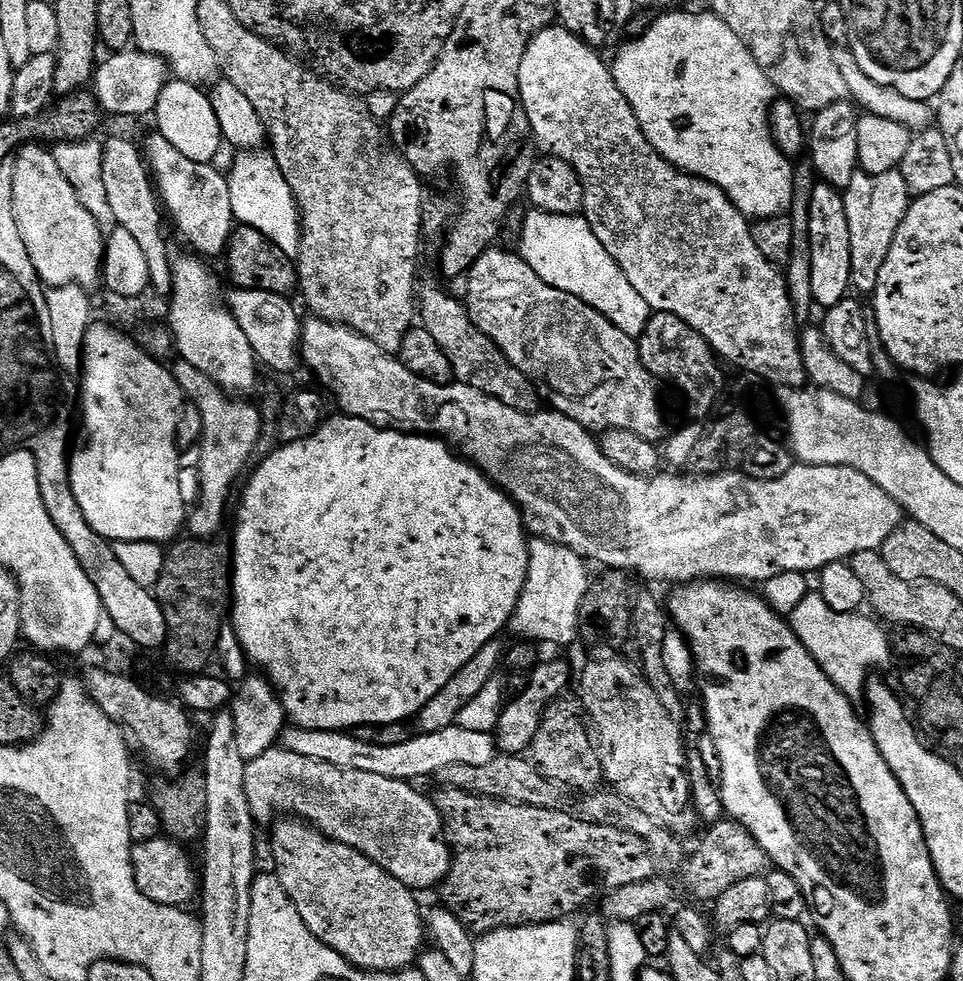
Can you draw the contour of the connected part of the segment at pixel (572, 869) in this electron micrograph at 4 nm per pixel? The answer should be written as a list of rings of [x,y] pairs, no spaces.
[[[441,787],[440,793],[435,793],[436,808],[444,820],[444,834],[453,851],[452,865],[448,877],[439,885],[438,893],[442,899],[443,907],[451,910],[454,915],[464,923],[473,933],[483,934],[493,932],[496,928],[519,928],[522,924],[554,924],[572,915],[583,906],[587,900],[596,895],[607,894],[618,890],[622,886],[630,886],[638,878],[636,872],[636,851],[642,848],[642,841],[626,830],[618,830],[610,826],[598,826],[585,820],[575,820],[570,814],[562,814],[558,810],[535,808],[525,804],[515,804],[509,800],[495,800],[489,796],[475,796],[461,788]]]

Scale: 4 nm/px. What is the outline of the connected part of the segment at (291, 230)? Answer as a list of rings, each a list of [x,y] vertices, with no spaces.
[[[244,150],[227,173],[230,186],[230,206],[233,217],[243,227],[258,230],[267,240],[278,246],[278,250],[293,258],[300,254],[300,207],[296,204],[278,162],[267,151]]]

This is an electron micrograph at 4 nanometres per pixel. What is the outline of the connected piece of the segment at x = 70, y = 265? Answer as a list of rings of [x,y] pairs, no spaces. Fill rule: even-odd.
[[[28,142],[23,145],[15,153],[14,163],[12,164],[12,177],[14,178],[14,218],[18,222],[18,234],[22,234],[22,242],[26,242],[26,254],[30,254],[30,262],[36,271],[36,277],[41,284],[49,289],[65,288],[71,284],[76,284],[79,288],[92,290],[95,284],[99,285],[102,280],[102,269],[104,266],[104,246],[106,243],[105,233],[98,226],[98,222],[94,218],[94,214],[90,214],[90,210],[86,210],[86,206],[82,206],[82,202],[78,202],[78,194],[74,194],[74,186],[70,186],[70,182],[66,182],[66,174],[62,174],[62,170],[58,170],[58,162],[54,162],[51,151],[46,147],[39,148],[38,145]]]

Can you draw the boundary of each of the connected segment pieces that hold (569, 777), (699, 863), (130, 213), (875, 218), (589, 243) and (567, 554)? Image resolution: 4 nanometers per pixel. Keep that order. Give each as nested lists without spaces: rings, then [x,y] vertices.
[[[568,699],[555,700],[545,710],[540,719],[538,734],[534,734],[530,759],[546,778],[587,794],[597,791],[605,783],[604,771],[593,733],[582,715],[582,705],[579,699]]]
[[[725,818],[711,825],[707,831],[700,840],[700,849],[693,856],[691,853],[682,865],[684,888],[688,892],[696,892],[698,899],[714,902],[722,894],[726,894],[726,890],[730,890],[734,882],[754,878],[769,867],[770,861],[762,846],[752,837],[750,830],[746,830],[746,826],[738,821]]]
[[[112,136],[109,140],[105,139],[103,141],[104,145],[104,157],[102,158],[102,182],[106,182],[106,198],[110,198],[110,210],[114,210],[114,218],[116,219],[117,225],[119,227],[125,228],[125,230],[132,235],[138,242],[138,246],[144,253],[146,253],[146,266],[150,266],[150,284],[153,289],[157,288],[158,291],[164,292],[164,294],[171,293],[172,281],[173,281],[173,257],[168,257],[168,240],[164,237],[164,220],[166,224],[166,216],[162,211],[162,205],[158,199],[158,193],[154,187],[154,181],[150,175],[149,169],[146,167],[145,157],[136,149],[136,144],[132,140],[127,140],[124,136]]]
[[[858,170],[854,178],[843,185],[842,195],[846,206],[846,222],[850,226],[850,284],[860,292],[872,294],[878,286],[882,262],[886,262],[886,254],[890,254],[894,234],[898,234],[898,226],[902,226],[902,218],[908,213],[908,183],[899,170],[886,174]]]
[[[529,211],[524,220],[524,249],[522,255],[531,265],[534,274],[550,286],[594,306],[607,320],[614,322],[618,330],[627,336],[638,338],[646,330],[646,322],[652,317],[646,298],[630,286],[630,278],[610,258],[606,246],[598,242],[594,230],[583,215],[551,216],[545,212]]]
[[[532,542],[528,545],[528,577],[522,594],[518,598],[516,613],[510,621],[511,631],[520,636],[529,636],[532,640],[541,640],[544,644],[572,644],[576,635],[581,635],[579,607],[590,583],[589,565],[583,556],[579,556],[566,546],[551,542]]]

